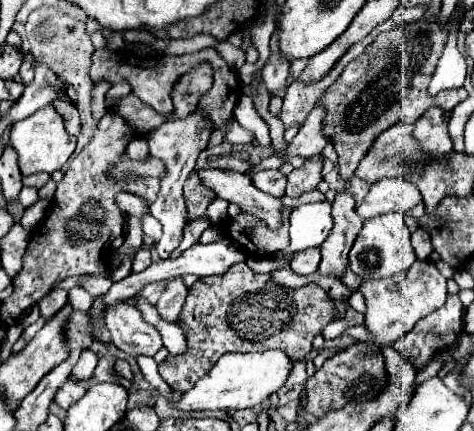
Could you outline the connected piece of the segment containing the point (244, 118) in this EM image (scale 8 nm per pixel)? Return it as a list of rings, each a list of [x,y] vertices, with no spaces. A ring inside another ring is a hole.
[[[242,96],[234,108],[234,116],[238,120],[240,126],[244,126],[246,130],[252,130],[256,134],[256,140],[260,146],[268,146],[270,144],[270,134],[268,134],[268,124],[260,118],[260,114],[256,112],[252,98],[250,96]]]

